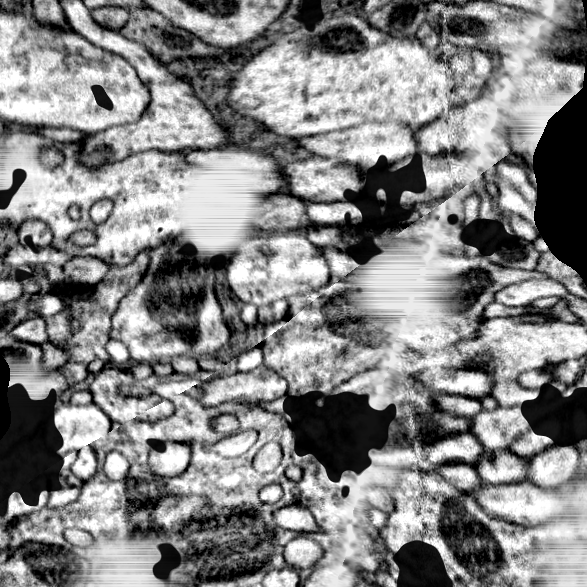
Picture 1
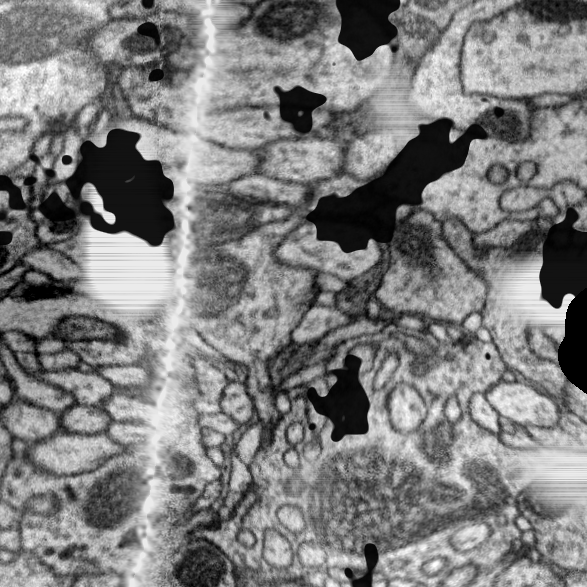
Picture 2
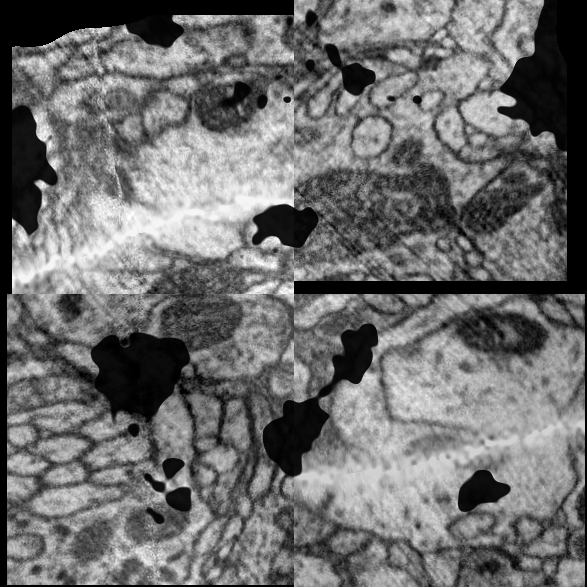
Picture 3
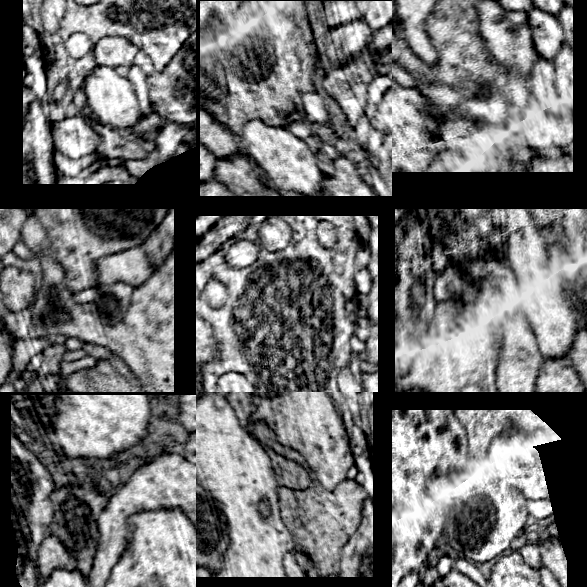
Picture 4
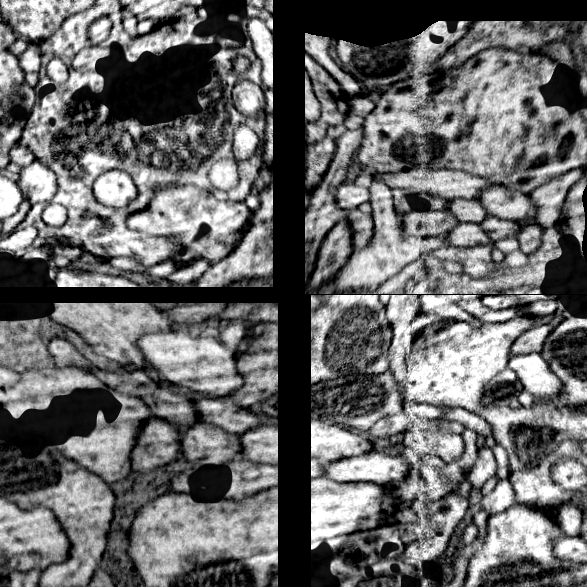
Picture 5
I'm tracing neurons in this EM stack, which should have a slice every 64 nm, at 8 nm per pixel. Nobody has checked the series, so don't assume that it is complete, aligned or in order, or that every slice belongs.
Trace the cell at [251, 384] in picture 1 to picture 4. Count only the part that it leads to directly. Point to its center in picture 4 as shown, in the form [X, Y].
[317, 107]

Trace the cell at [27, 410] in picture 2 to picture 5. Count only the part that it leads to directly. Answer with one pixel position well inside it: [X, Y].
[499, 201]

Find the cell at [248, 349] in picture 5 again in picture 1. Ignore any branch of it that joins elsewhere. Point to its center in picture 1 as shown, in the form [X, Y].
[340, 331]

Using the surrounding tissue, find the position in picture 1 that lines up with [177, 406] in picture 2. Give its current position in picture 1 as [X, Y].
[402, 457]

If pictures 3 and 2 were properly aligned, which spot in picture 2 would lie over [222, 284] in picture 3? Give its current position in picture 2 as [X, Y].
[230, 217]

